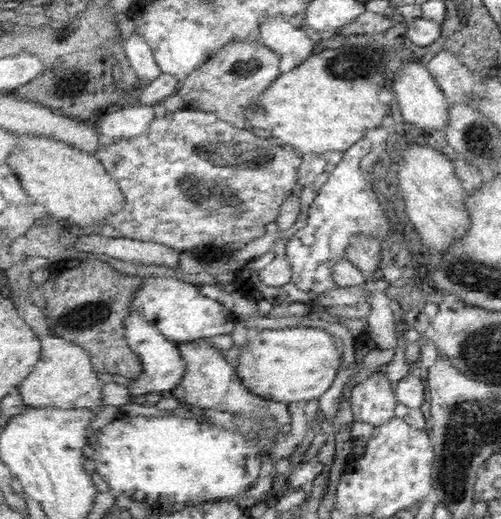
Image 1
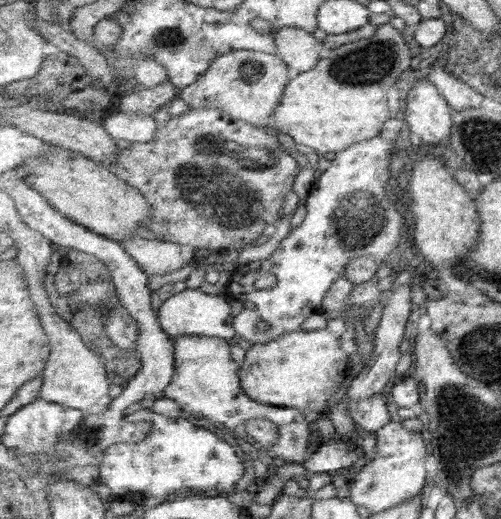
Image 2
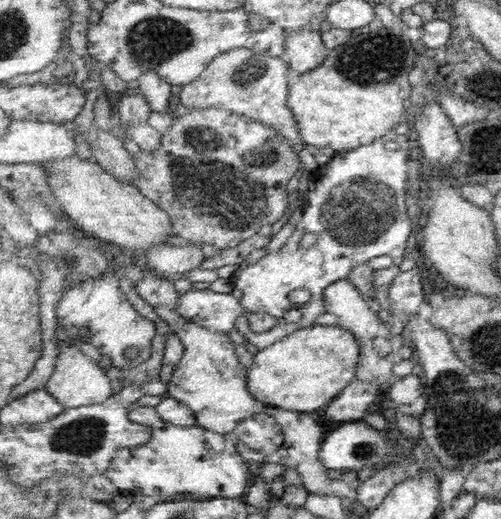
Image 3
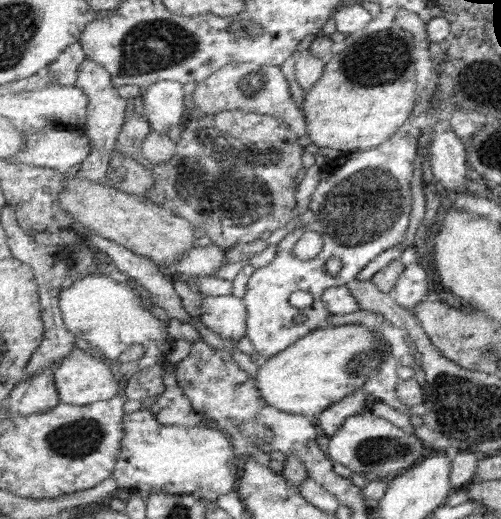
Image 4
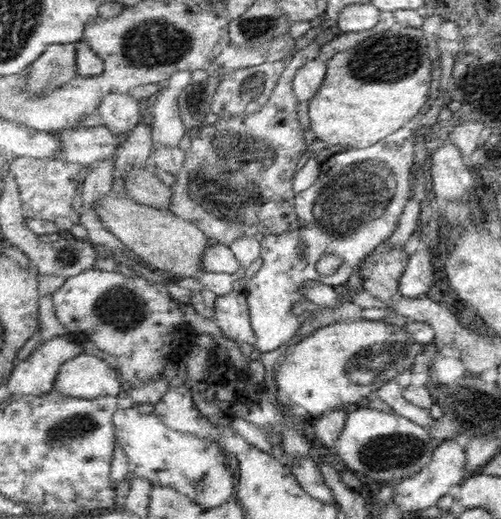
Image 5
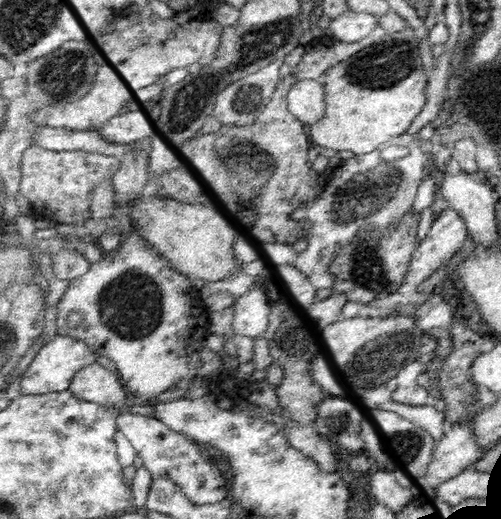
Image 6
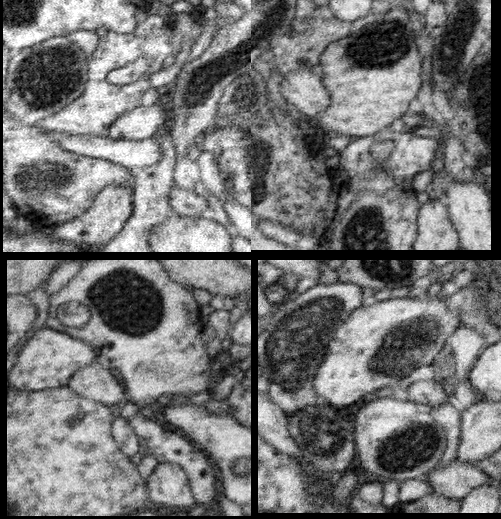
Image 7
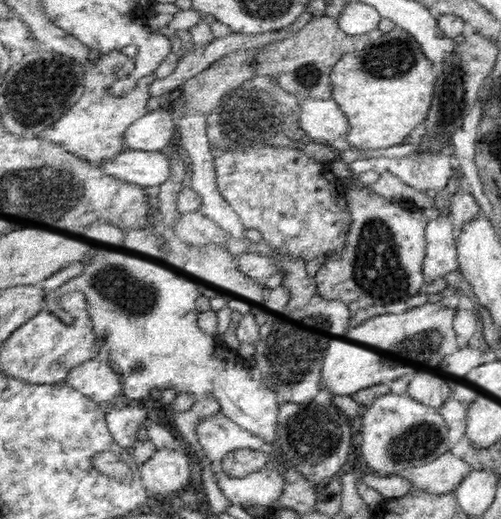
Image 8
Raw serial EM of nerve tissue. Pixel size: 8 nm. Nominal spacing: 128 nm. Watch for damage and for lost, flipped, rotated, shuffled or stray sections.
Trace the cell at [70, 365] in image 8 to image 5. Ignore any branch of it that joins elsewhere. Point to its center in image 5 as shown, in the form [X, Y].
[37, 375]

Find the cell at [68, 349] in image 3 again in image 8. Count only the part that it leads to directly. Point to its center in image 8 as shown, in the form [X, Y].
[96, 378]

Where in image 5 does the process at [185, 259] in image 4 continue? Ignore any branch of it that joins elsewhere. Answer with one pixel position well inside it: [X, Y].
[220, 258]

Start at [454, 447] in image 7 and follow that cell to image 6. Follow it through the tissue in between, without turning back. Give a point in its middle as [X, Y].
[434, 421]

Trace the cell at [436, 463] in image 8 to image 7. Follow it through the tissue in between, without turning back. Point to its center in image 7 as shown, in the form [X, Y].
[457, 482]

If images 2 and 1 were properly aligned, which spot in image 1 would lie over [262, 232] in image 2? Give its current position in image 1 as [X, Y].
[264, 230]

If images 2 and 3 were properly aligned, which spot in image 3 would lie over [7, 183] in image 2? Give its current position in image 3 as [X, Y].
[11, 176]

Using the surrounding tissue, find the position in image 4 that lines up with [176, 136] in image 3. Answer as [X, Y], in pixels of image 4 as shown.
[179, 137]

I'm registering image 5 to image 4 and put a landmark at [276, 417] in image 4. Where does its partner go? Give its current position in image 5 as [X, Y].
[277, 415]

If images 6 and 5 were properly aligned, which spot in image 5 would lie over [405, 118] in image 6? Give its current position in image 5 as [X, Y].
[409, 112]

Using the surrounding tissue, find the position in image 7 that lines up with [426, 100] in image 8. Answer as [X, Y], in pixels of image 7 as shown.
[418, 85]

